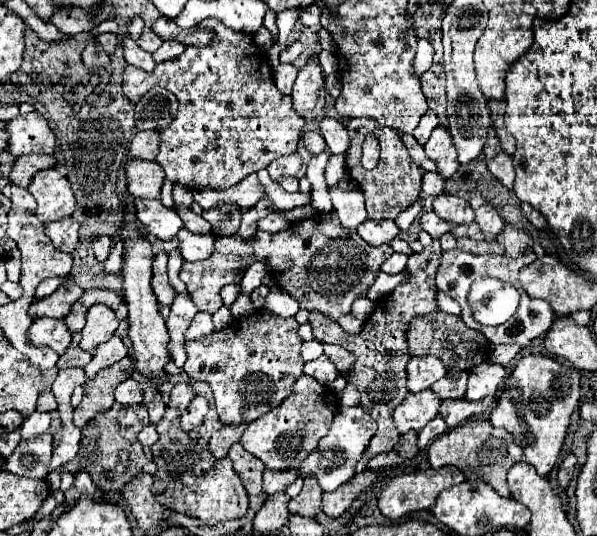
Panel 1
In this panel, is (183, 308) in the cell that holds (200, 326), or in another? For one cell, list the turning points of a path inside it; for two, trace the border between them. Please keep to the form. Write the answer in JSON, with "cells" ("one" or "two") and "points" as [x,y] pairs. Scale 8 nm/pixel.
{"cells":"two","points":[[186,340],[185,333],[187,332],[187,329],[189,328],[189,325],[191,324],[193,317],[195,317],[195,315],[199,311]]}

